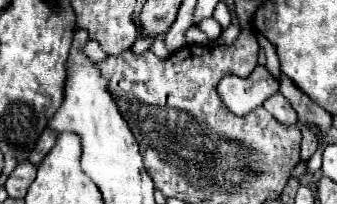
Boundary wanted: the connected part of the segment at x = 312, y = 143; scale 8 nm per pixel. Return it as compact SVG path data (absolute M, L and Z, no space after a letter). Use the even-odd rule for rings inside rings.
M302 125L300 131L302 131L302 147L300 147L302 159L310 159L312 153L318 149L318 137L308 125Z

